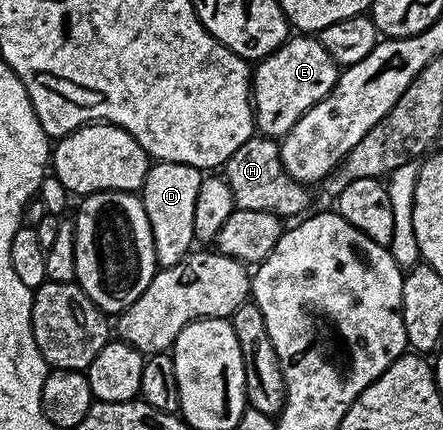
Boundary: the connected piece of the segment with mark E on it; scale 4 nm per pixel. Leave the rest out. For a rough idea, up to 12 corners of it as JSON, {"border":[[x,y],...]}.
{"border":[[316,37],[287,39],[252,71],[254,126],[288,134],[334,88]]}

